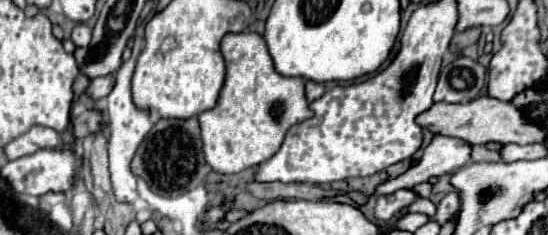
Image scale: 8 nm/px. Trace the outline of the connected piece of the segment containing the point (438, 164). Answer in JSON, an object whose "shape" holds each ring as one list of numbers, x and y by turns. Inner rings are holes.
{"shape":[[436,135,432,143,424,147,422,159,414,163,404,175,382,183,376,195,390,195,398,189,410,189,418,183,424,183,430,177,442,177,446,173,452,173,472,161,470,153,472,153,470,143,446,135]]}

